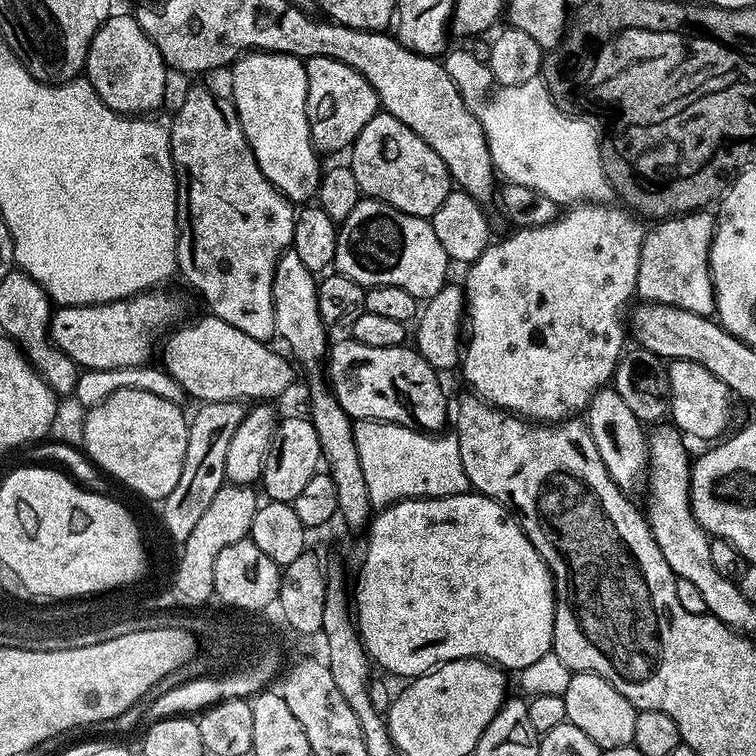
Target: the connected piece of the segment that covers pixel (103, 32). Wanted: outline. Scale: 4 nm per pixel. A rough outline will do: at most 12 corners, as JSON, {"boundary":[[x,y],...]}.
{"boundary":[[135,15],[96,31],[87,83],[110,110],[147,117],[170,69]]}

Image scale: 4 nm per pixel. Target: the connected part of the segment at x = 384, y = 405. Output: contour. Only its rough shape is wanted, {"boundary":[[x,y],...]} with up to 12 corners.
{"boundary":[[331,345],[326,379],[357,420],[439,433],[441,373],[412,346]]}

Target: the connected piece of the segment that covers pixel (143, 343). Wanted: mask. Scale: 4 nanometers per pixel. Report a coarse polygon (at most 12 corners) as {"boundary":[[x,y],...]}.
{"boundary":[[164,291],[57,307],[52,343],[84,370],[133,368],[181,319]]}

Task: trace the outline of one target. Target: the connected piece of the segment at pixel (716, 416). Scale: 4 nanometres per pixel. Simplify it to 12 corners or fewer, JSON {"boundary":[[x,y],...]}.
{"boundary":[[671,361],[671,423],[716,442],[729,431],[733,397],[706,366]]}

